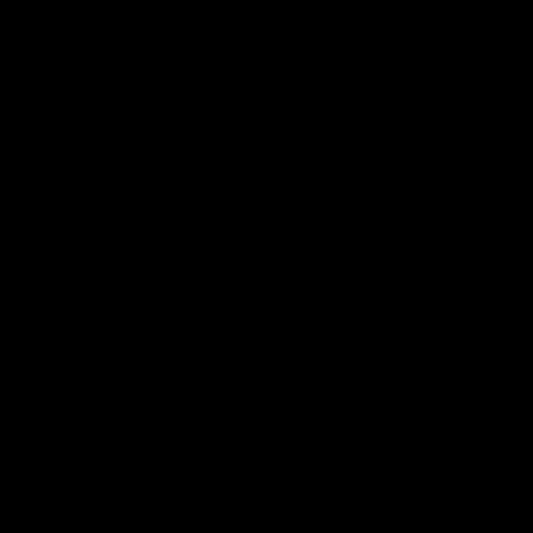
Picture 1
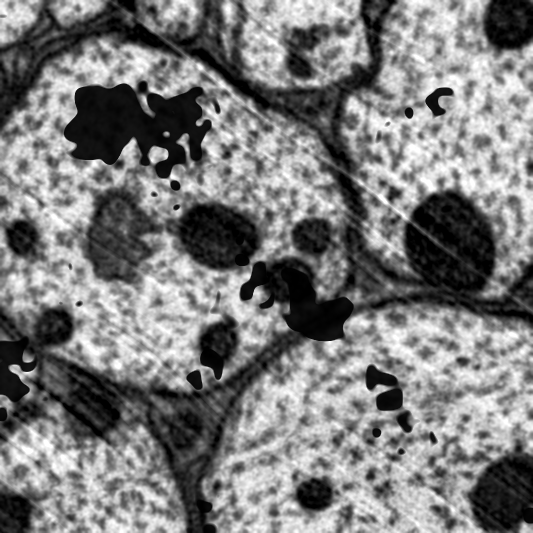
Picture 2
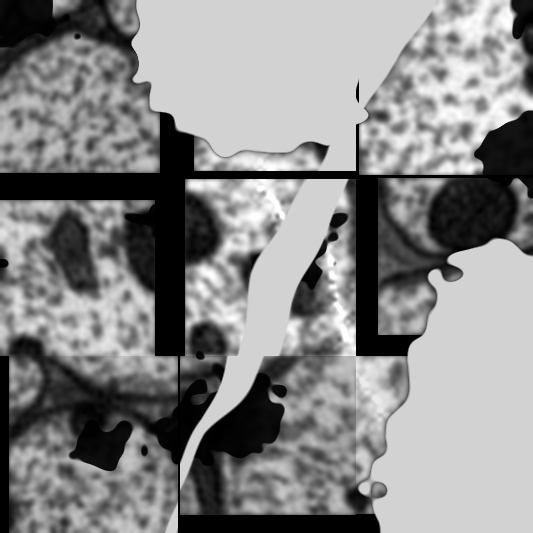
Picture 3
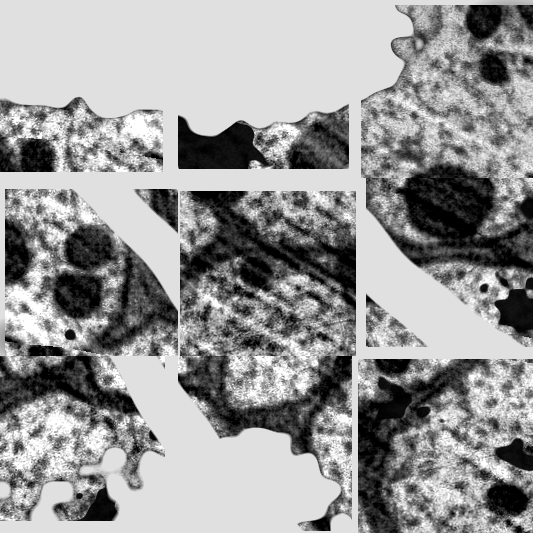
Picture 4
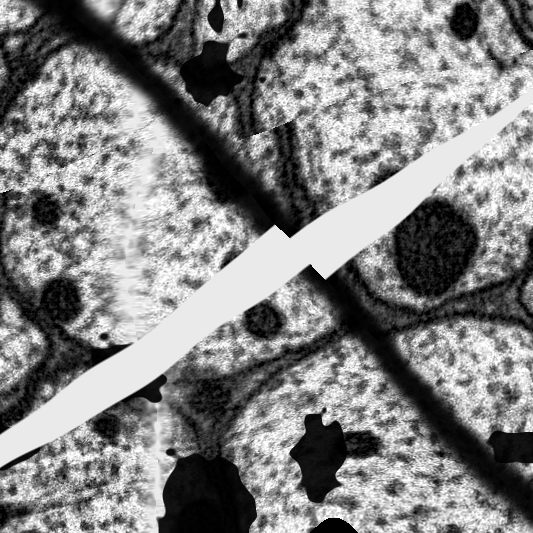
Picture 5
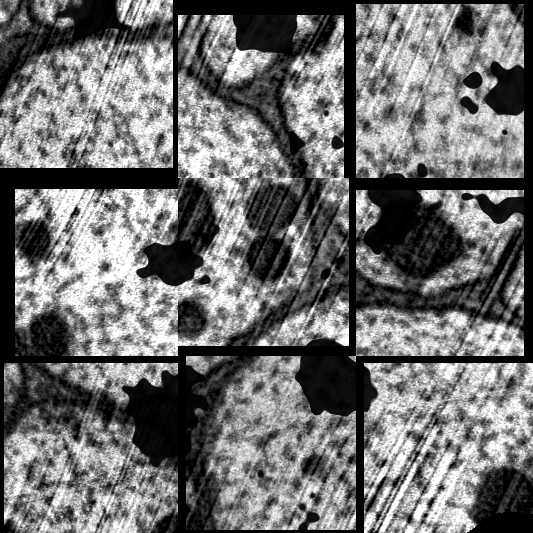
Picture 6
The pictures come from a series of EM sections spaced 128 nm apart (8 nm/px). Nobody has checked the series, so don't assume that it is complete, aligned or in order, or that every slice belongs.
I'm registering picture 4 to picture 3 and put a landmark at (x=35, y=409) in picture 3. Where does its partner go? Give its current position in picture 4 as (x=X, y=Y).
(x=209, y=257)

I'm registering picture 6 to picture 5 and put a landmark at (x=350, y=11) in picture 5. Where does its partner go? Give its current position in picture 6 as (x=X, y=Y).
(x=386, y=17)

